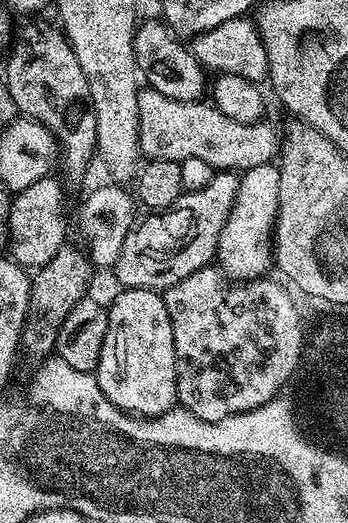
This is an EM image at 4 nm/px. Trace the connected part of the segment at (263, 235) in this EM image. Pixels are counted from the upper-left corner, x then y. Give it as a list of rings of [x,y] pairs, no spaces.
[[[264,163],[245,171],[240,176],[234,207],[220,235],[216,258],[221,269],[234,279],[262,278],[272,266],[268,245],[277,219],[280,168],[274,163]]]

